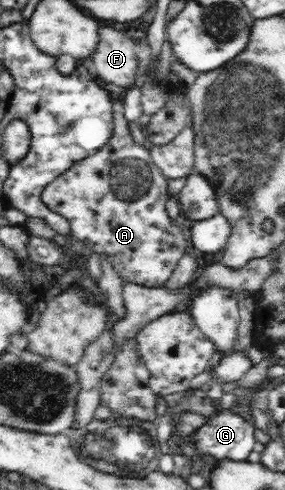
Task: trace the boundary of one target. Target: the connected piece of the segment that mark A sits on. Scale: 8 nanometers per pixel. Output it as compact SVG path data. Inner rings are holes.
M119 96L114 101L113 133L110 140L96 154L74 163L67 172L56 178L44 190L41 199L54 212L60 213L70 223L71 236L83 242L90 253L106 257L118 276L125 282L160 287L171 280L178 261L186 254L189 243L178 221L167 211L168 179L155 167L148 146L138 145L125 117L124 102Z

